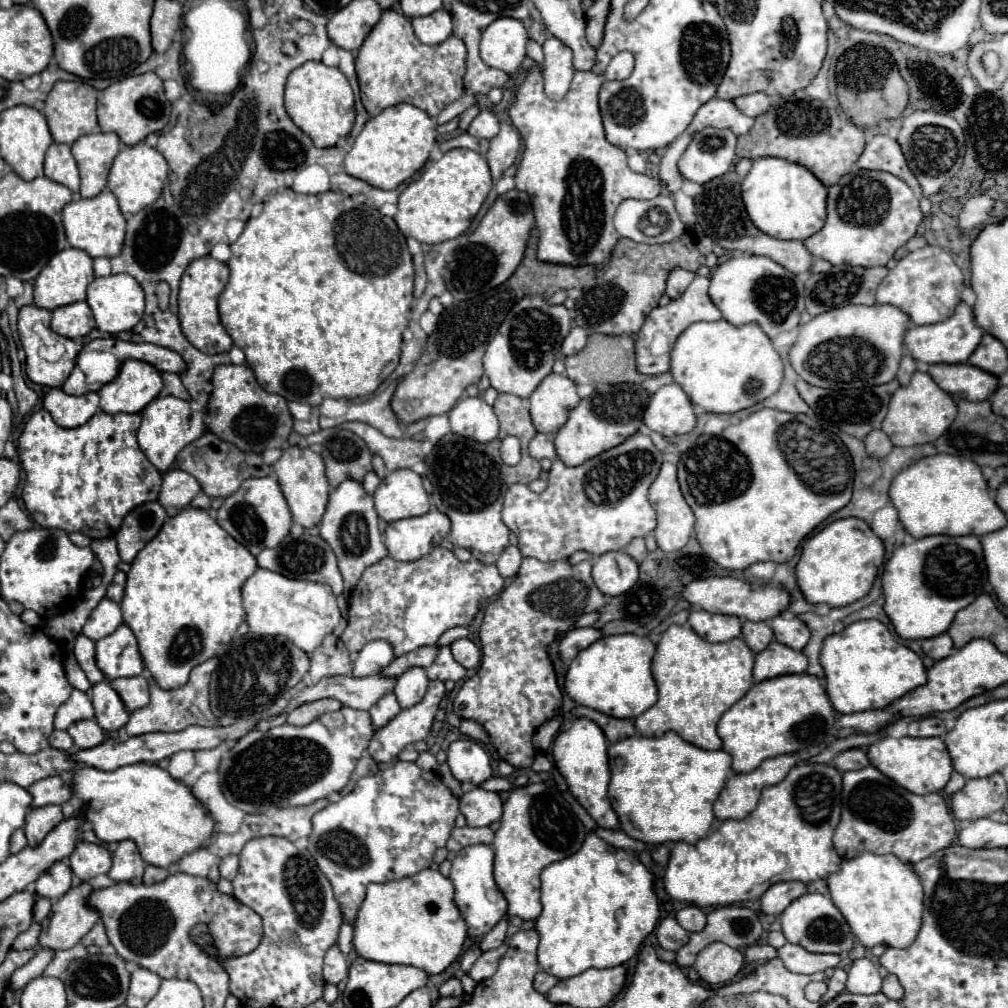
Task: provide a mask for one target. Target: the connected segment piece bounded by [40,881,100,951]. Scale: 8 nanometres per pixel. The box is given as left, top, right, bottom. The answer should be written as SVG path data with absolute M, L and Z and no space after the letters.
M84 881L52 903L48 929L42 929L40 933L42 947L50 947L54 951L70 949L100 921L100 913L88 905L92 889L94 887Z

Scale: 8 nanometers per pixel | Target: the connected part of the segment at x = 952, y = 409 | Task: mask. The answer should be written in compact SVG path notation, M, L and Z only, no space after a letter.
M916 371L912 375L910 385L900 387L892 395L888 415L882 423L882 431L892 439L894 445L900 445L900 447L930 443L930 441L936 441L938 437L942 437L942 433L946 433L946 429L952 425L952 421L956 417L956 411L958 409L956 409L954 399L946 391L942 391L928 373Z

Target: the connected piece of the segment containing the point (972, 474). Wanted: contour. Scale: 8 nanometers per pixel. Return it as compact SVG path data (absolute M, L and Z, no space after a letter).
M940 453L920 459L896 475L890 485L890 499L898 509L900 523L916 539L928 535L982 537L1006 525L1006 515L990 497L988 483L982 477L980 467L974 465L974 461L966 461L966 457Z

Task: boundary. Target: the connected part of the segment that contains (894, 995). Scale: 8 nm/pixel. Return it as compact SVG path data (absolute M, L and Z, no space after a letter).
M888 975L888 977L884 979L884 985L882 985L882 993L884 993L886 997L894 999L894 1001L900 1001L900 999L904 997L904 989L902 989L902 985L900 985L898 977L894 977L894 975Z

